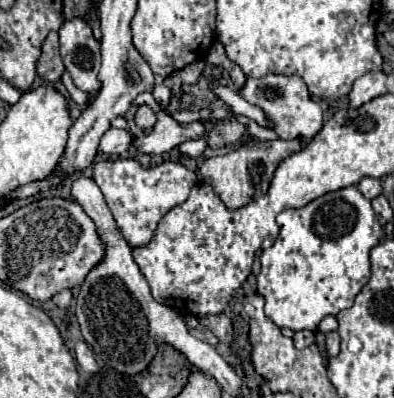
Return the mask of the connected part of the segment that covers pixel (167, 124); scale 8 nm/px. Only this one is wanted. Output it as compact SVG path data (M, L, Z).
M144 92L139 94L133 101L133 105L139 107L142 105L149 106L157 115L157 125L149 131L143 131L141 135L137 135L133 139L133 145L147 155L161 155L167 153L171 149L175 149L177 145L181 145L183 141L201 137L205 133L205 125L203 121L191 121L187 125L177 123L171 115L167 115L156 102L151 93Z

